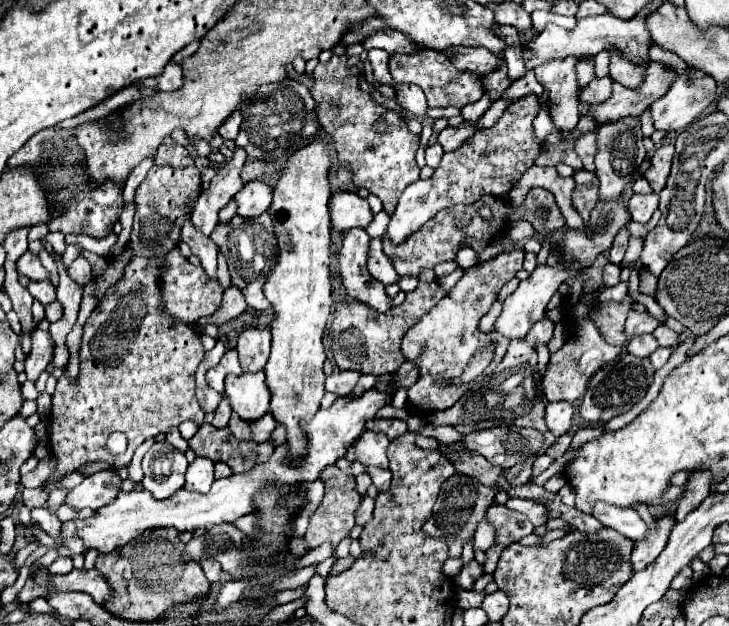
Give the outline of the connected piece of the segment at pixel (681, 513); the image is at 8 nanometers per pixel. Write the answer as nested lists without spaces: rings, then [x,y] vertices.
[[[698,470],[694,474],[690,472],[690,478],[684,486],[682,498],[676,508],[676,520],[682,522],[688,512],[698,508],[700,502],[710,494],[710,488],[712,488],[712,472],[706,472],[706,470]]]

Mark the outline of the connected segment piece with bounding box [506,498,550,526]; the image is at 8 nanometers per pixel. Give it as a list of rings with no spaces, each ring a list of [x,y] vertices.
[[[510,498],[510,500],[506,502],[506,506],[512,508],[512,510],[518,510],[518,512],[522,512],[522,514],[526,514],[534,526],[542,526],[542,524],[546,524],[546,522],[550,520],[548,508],[546,508],[542,502],[524,500],[524,498]]]

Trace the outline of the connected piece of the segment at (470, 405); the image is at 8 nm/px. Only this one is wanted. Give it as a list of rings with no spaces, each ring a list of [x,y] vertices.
[[[526,338],[512,340],[504,360],[494,368],[490,376],[484,376],[482,380],[474,382],[474,386],[452,408],[430,414],[428,422],[432,426],[454,426],[460,434],[496,428],[502,426],[502,422],[506,426],[528,426],[546,432],[548,428],[544,422],[544,400],[540,394],[540,374],[536,368],[536,360],[536,352],[526,342]]]

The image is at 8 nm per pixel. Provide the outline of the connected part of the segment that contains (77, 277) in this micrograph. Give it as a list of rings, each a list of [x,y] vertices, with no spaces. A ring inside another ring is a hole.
[[[78,256],[78,258],[72,262],[72,266],[68,268],[68,276],[70,276],[76,284],[86,286],[86,284],[92,280],[92,272],[90,272],[88,260],[82,258],[82,256]]]

